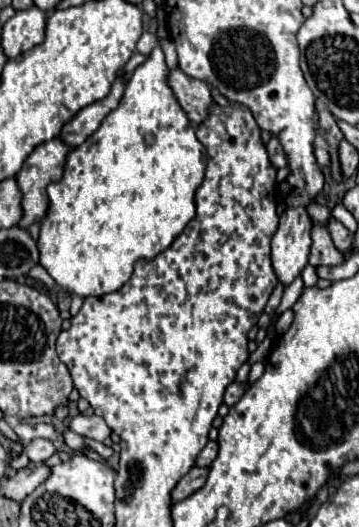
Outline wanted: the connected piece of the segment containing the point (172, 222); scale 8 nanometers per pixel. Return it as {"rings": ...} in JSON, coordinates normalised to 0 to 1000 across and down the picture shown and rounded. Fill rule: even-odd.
{"rings":[[[437,85],[421,101],[415,101],[415,112],[387,123],[376,131],[376,139],[365,142],[359,157],[354,157],[354,169],[348,169],[348,180],[331,195],[331,203],[320,211],[309,211],[281,241],[220,279],[209,279],[192,294],[187,294],[187,313],[181,313],[181,332],[170,343],[159,347],[142,347],[131,355],[131,370],[136,370],[136,397],[131,397],[131,408],[114,416],[114,442],[109,442],[109,457],[103,457],[103,469],[109,469],[109,484],[114,484],[114,503],[131,510],[131,518],[153,529],[153,537],[164,545],[175,545],[192,560],[214,560],[226,567],[237,564],[276,564],[276,560],[298,560],[298,556],[315,556],[315,552],[331,552],[365,526],[370,518],[370,503],[382,491],[404,491],[404,495],[421,495],[432,491],[448,476],[460,476],[482,454],[515,435],[515,427],[543,412],[543,366],[549,359],[560,355],[560,343],[571,336],[571,321],[577,321],[577,290],[571,290],[571,279],[549,268],[543,260],[543,245],[532,237],[532,230],[521,226],[515,211],[499,203],[487,180],[476,176],[471,161],[465,161],[465,123],[460,123],[460,104],[454,104],[454,93]]]}

